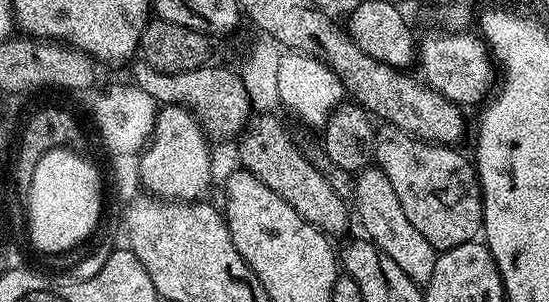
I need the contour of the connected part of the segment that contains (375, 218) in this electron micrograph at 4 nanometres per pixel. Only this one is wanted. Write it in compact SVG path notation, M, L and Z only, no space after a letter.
M376 166L364 168L355 176L355 212L361 215L361 228L364 235L373 243L376 248L383 250L387 258L391 258L411 278L418 286L424 286L431 278L435 270L435 262L439 255L437 249L411 226L411 221L407 218L407 213L403 210L399 198L395 194L391 182L387 182L387 174Z

